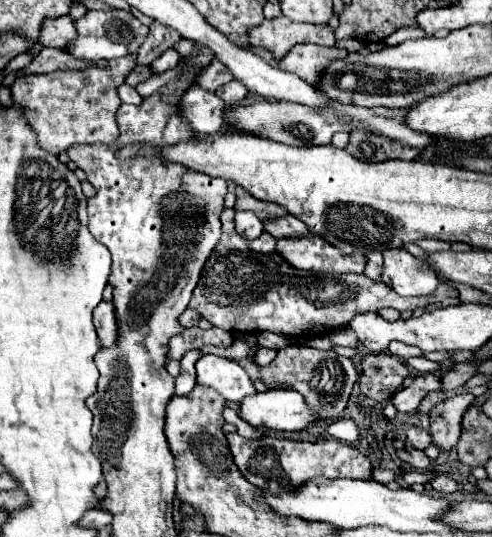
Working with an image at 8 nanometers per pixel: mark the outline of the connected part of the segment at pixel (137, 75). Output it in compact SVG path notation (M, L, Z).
M134 67L134 71L130 73L130 77L126 77L126 83L132 85L132 87L136 87L138 83L146 81L148 77L152 77L152 69L138 69L138 67Z

